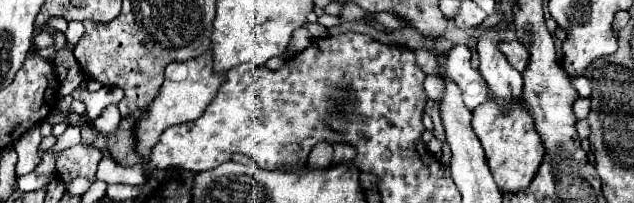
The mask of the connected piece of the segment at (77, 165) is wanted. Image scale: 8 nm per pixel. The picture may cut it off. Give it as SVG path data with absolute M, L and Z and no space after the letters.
M79 143L57 155L57 175L65 183L65 187L69 187L69 183L75 177L85 177L89 181L95 181L95 171L101 157L103 155L99 149Z

